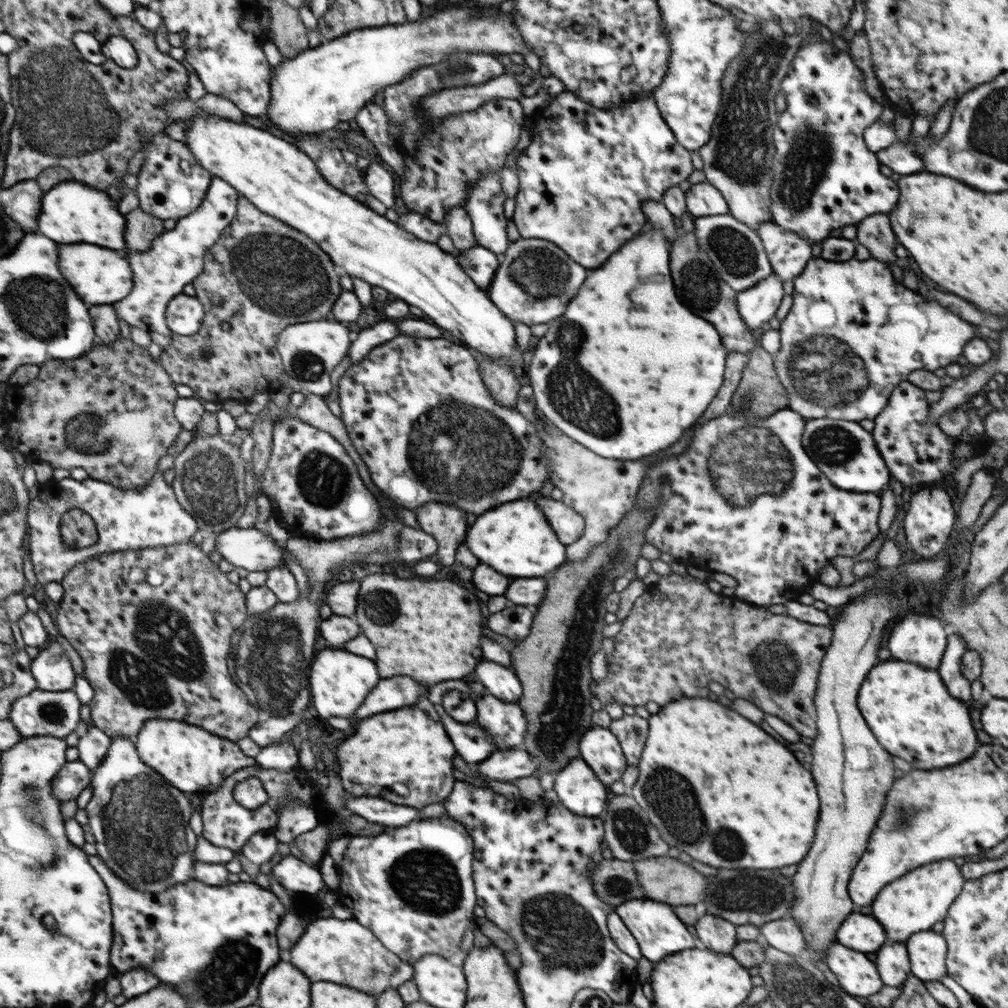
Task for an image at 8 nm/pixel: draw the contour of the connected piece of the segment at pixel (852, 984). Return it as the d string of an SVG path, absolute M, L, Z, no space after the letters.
M834 941L826 949L825 964L838 978L840 986L852 996L868 998L883 986L878 970L863 952L852 950Z

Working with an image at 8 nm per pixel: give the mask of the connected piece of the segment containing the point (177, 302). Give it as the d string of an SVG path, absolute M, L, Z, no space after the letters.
M182 292L169 303L167 319L173 333L182 336L196 335L206 319L205 307L196 296Z

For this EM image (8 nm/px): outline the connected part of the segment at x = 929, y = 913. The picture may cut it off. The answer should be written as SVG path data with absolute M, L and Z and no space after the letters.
M953 859L926 863L882 888L871 907L874 918L884 926L888 940L905 942L914 933L930 931L936 922L946 918L950 905L964 886L965 878L960 872L960 863Z

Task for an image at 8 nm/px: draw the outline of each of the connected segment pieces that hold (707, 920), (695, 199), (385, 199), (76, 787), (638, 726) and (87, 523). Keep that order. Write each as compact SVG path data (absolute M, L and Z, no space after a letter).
M705 914L694 925L704 946L714 952L730 955L738 942L736 925L721 916Z
M708 182L691 185L685 196L687 210L694 217L729 214L724 196Z
M370 162L365 168L364 183L368 187L368 192L377 198L386 209L394 209L396 202L396 182L392 174L384 169L380 164Z
M80 760L66 763L52 779L52 794L60 803L76 799L80 792L89 786L91 774L90 768Z
M625 715L619 720L611 720L607 730L616 735L628 766L639 766L649 733L649 723L640 716Z
M68 510L60 520L60 535L72 549L84 548L98 541L99 535L94 520L84 510Z

